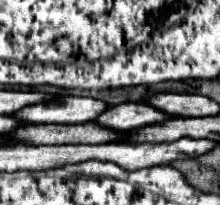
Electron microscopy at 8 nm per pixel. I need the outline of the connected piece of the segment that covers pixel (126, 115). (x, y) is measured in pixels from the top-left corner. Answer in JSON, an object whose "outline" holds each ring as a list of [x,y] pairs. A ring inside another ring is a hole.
{"outline":[[[129,102],[129,104],[111,106],[109,112],[103,112],[103,116],[99,116],[99,124],[107,126],[107,128],[129,132],[135,128],[151,126],[151,124],[161,124],[171,118],[175,118],[175,116],[167,116],[167,112],[161,112],[149,104]]]}

